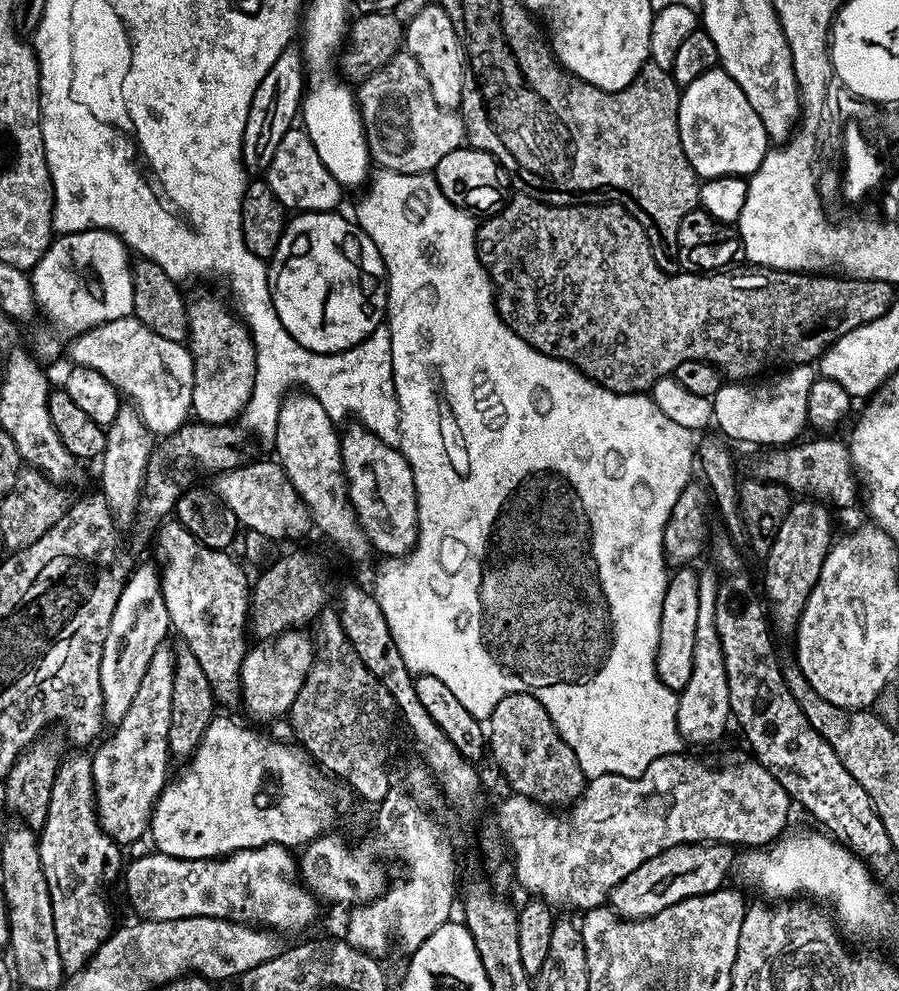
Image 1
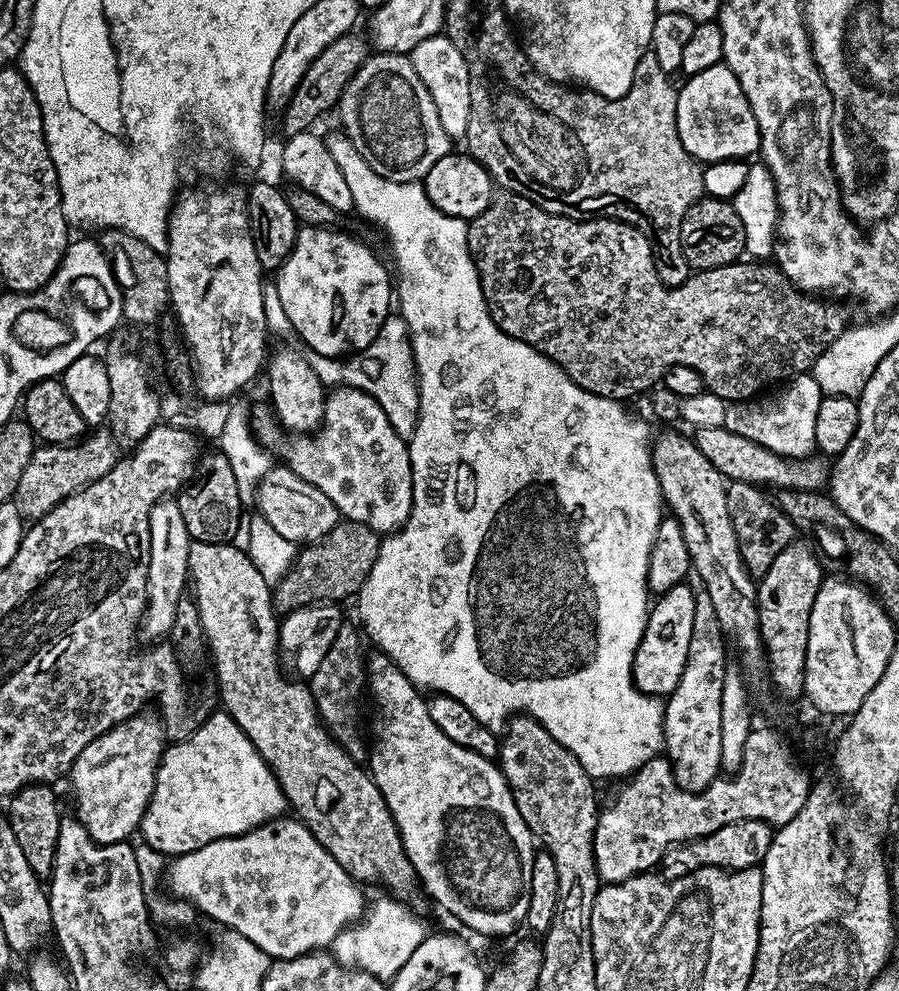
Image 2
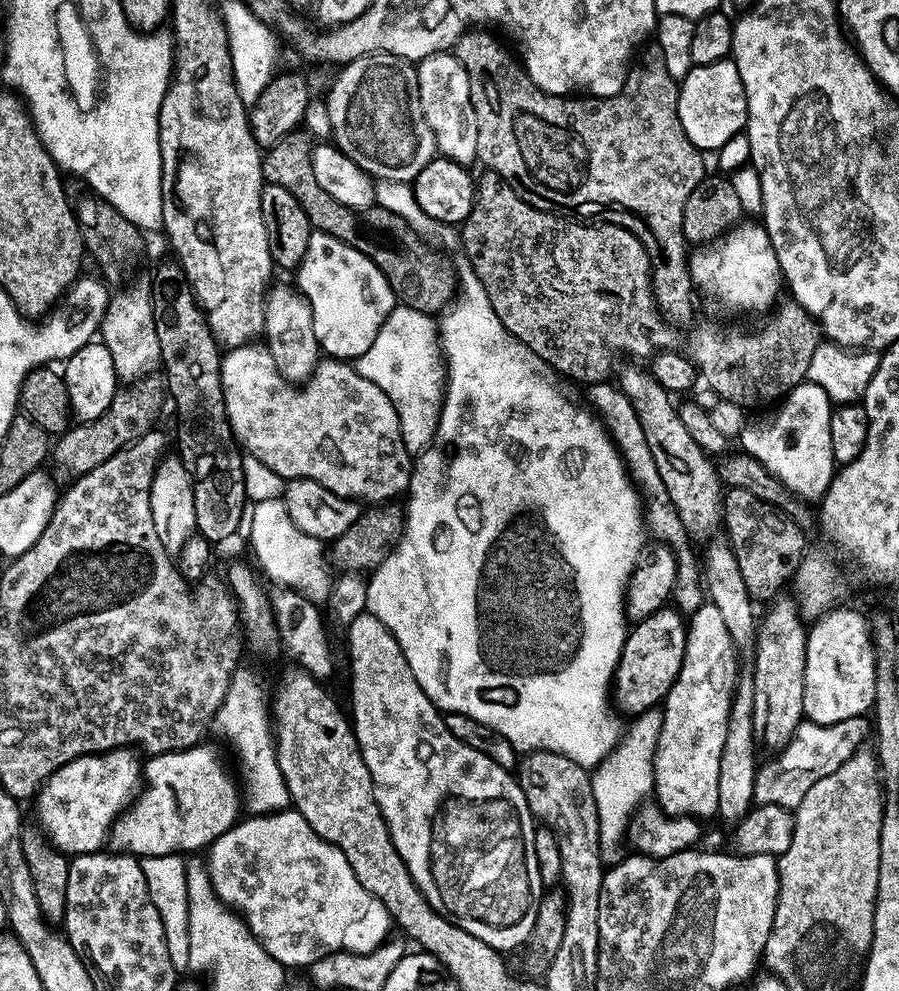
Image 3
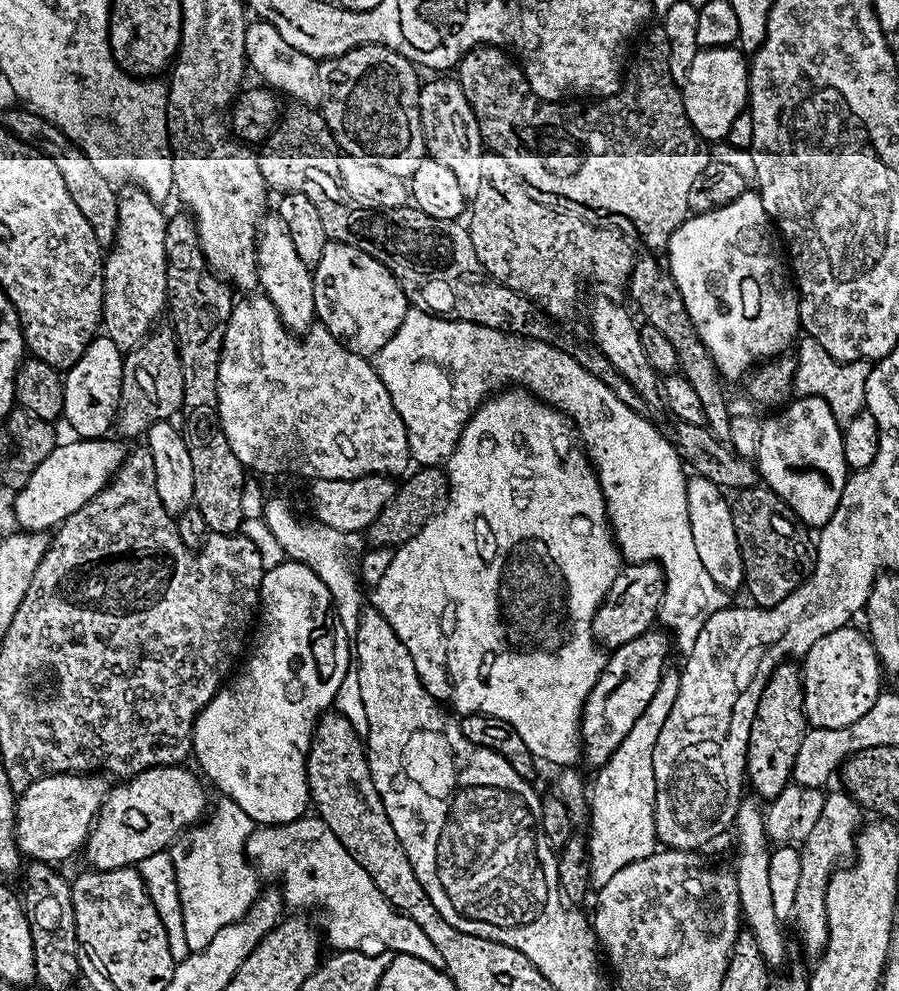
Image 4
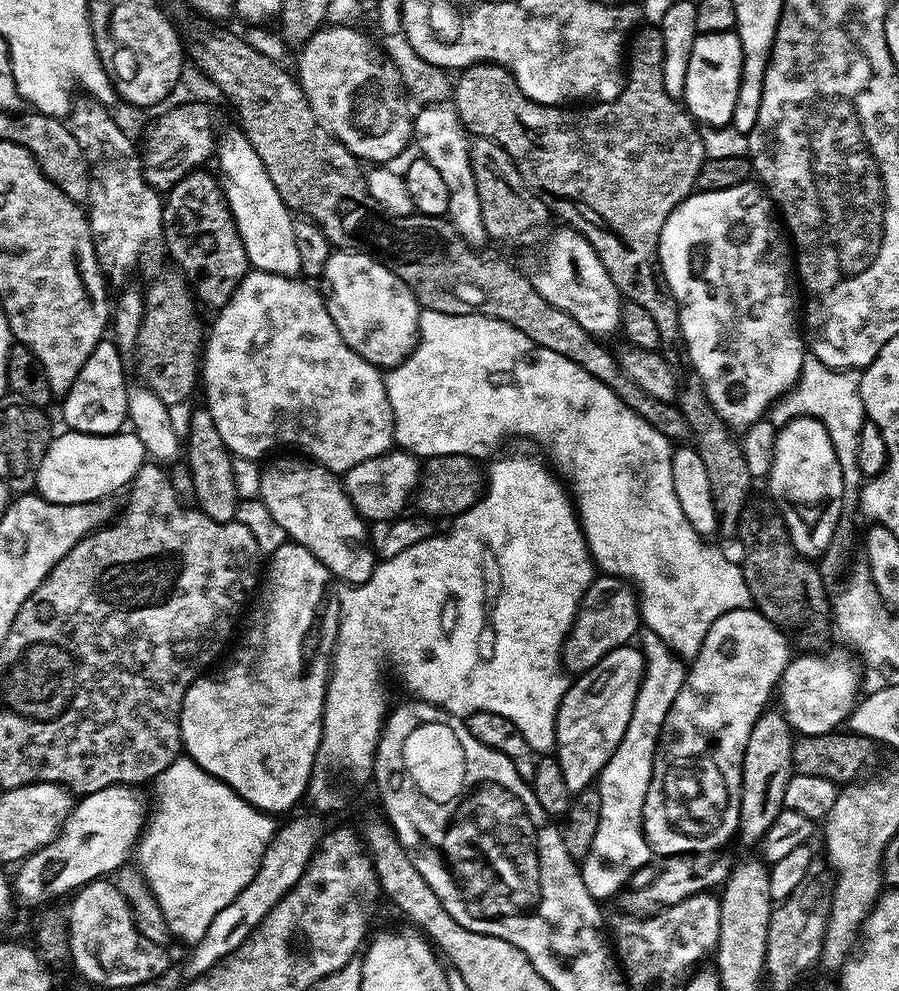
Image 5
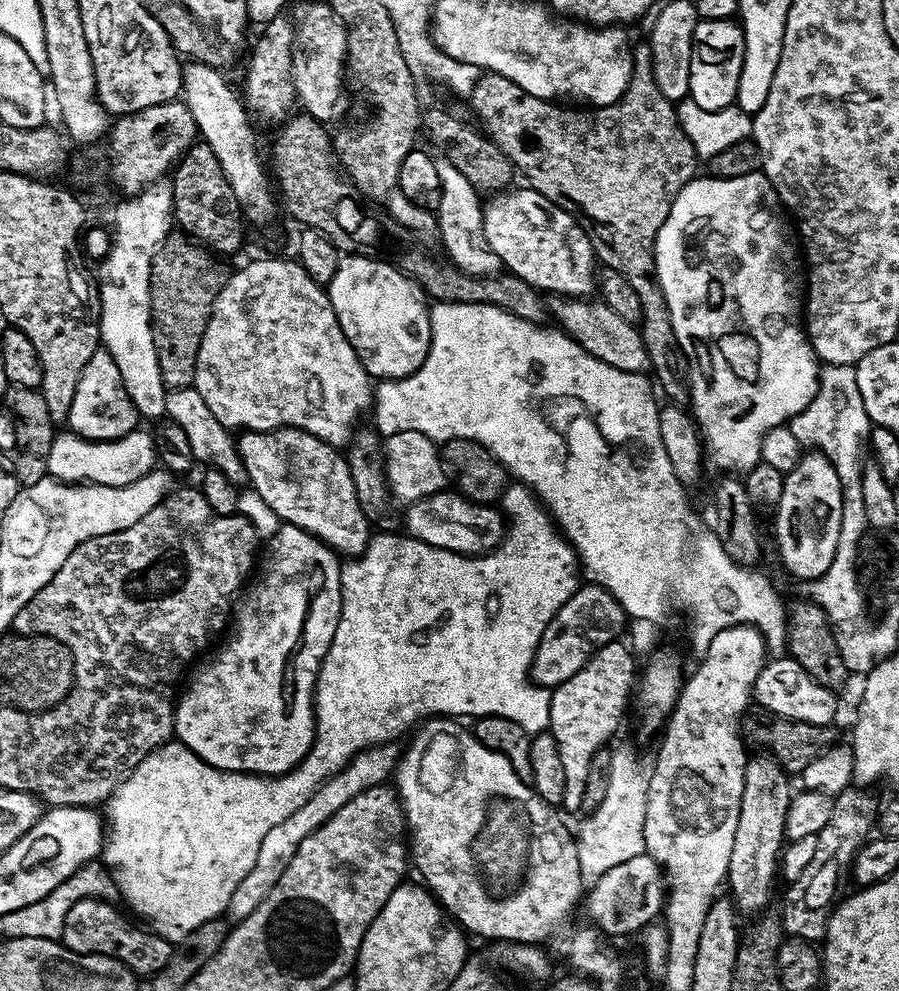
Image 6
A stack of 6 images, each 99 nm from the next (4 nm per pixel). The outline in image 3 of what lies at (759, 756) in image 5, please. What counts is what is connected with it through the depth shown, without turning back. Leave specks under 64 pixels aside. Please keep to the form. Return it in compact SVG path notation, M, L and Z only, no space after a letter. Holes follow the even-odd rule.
M781 594L767 605L768 613L765 614L764 620L762 616L758 624L756 634L756 659L754 661L754 667L751 669L752 681L754 682L754 730L756 731L757 737L762 741L763 747L765 744L766 747L773 748L772 750L785 748L790 742L790 738L798 730L800 723L805 719L804 695L806 694L806 646L808 645L808 628L806 627L804 617L800 615L799 603L797 603L791 595L789 596L790 597L788 597L787 594Z

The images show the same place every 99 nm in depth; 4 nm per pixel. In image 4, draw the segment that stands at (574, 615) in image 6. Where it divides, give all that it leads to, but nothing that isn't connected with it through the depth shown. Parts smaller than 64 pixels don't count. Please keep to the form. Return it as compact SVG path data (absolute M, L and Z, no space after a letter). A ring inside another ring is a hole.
M655 562L629 563L621 567L619 574L614 578L612 587L608 589L608 595L596 608L596 617L592 619L593 640L597 645L611 650L638 638L657 623L663 597L664 571L660 569L659 564Z

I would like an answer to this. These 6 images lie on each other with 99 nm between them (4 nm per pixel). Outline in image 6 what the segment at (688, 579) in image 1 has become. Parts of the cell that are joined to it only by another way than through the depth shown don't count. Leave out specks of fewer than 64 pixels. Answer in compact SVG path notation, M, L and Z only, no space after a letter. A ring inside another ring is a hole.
M613 642L593 652L586 666L582 666L574 678L566 678L566 682L551 689L548 726L554 742L558 742L558 754L562 757L562 767L566 773L566 798L562 805L565 813L581 811L590 760L594 752L605 747L609 743L607 740L620 728L620 719L628 708L628 700L630 704L638 680L636 663L637 657L627 643Z

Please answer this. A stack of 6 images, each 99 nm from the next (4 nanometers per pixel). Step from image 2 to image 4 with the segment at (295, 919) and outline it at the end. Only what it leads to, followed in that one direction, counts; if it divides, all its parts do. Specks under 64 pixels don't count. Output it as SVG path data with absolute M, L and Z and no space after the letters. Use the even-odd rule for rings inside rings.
M305 814L294 822L255 827L247 839L245 855L255 864L261 877L280 883L287 907L304 910L300 908L322 906L322 932L327 945L329 942L335 951L361 952L370 956L386 951L418 958L443 971L442 954L430 938L413 919L393 907L370 874L362 869L352 852L346 850L320 817Z

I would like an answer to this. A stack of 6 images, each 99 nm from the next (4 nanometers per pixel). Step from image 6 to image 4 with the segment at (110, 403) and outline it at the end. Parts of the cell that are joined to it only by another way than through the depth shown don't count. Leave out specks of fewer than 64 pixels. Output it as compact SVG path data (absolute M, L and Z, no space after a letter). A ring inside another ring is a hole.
M98 334L86 346L82 358L67 369L64 382L63 419L73 428L77 437L92 440L107 437L108 427L116 423L118 398L122 390L122 370L124 369L124 352L108 336Z

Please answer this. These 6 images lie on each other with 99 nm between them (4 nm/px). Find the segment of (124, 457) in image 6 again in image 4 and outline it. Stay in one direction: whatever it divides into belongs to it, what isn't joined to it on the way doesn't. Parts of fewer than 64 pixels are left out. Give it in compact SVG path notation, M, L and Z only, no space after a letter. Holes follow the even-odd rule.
M74 438L72 442L59 443L38 464L38 469L34 470L27 485L15 493L14 516L17 527L30 532L49 531L106 488L126 455L126 448L112 439Z

